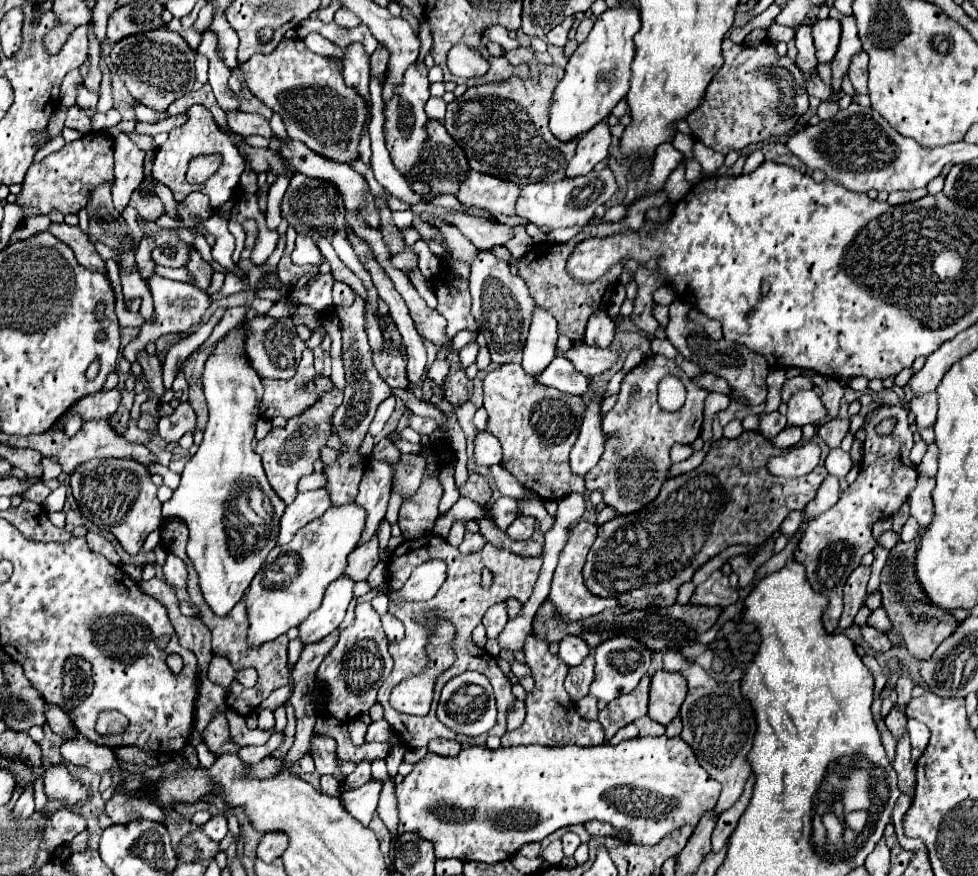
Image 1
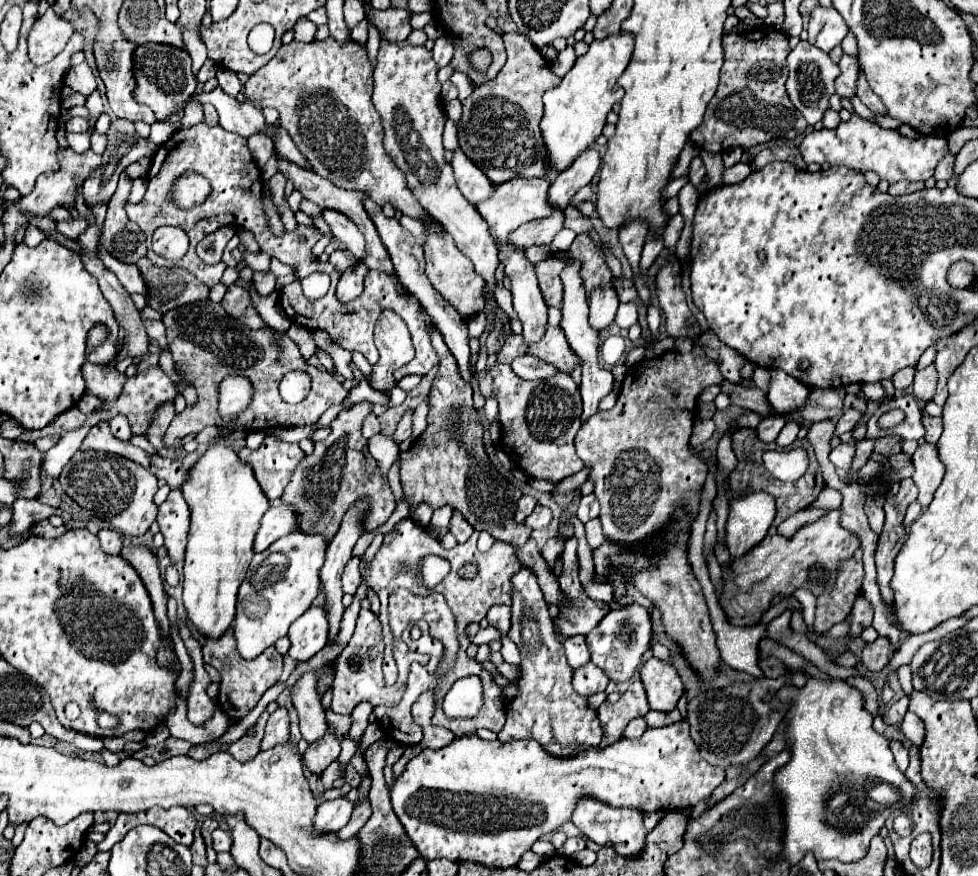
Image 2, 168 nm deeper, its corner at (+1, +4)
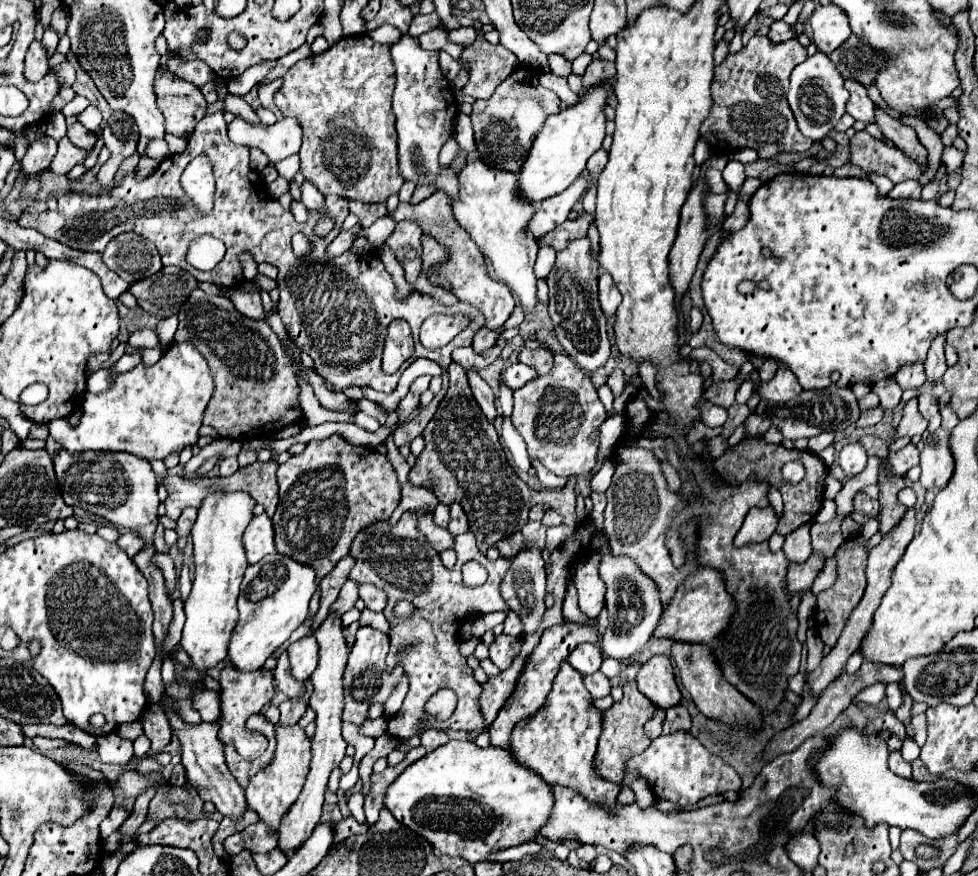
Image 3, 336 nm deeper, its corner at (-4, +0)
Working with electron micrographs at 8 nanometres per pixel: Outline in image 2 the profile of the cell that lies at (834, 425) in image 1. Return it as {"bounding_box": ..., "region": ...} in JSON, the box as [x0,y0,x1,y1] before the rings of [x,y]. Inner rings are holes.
{"bounding_box":[834,410,860,436],"region":[[[846,410],[842,416],[840,416],[840,420],[838,420],[838,424],[836,424],[836,430],[834,430],[834,436],[840,436],[840,434],[844,434],[844,432],[848,432],[848,430],[852,430],[856,424],[858,424],[858,420],[860,420],[860,412],[856,412],[856,410]]]}

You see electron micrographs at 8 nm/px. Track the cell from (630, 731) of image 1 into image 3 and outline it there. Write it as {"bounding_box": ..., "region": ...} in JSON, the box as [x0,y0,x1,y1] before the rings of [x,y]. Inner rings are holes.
{"bounding_box":[645,708,665,738],"region":[[[655,708],[655,716],[645,724],[645,734],[649,738],[657,738],[661,734],[661,728],[663,728],[663,716],[665,716],[665,710],[661,708]]]}

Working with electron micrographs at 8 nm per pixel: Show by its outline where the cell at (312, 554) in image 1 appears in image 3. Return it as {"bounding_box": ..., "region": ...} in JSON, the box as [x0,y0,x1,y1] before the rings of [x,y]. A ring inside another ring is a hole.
{"bounding_box":[227,554,315,672],"region":[[[271,554],[253,566],[247,566],[239,594],[239,620],[227,644],[227,660],[241,672],[259,670],[265,660],[303,624],[309,600],[315,594],[315,570],[295,560]]]}

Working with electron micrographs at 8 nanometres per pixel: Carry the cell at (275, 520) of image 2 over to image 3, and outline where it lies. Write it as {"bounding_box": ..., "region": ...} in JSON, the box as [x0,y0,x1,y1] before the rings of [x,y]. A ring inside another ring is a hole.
{"bounding_box":[243,514,275,564],"region":[[[261,514],[251,520],[247,532],[243,532],[243,546],[247,552],[247,562],[255,564],[263,556],[275,552],[273,542],[273,522],[267,514]]]}

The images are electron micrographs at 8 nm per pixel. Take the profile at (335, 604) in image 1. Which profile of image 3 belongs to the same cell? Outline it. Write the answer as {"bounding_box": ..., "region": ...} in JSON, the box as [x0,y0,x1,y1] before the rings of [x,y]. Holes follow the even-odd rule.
{"bounding_box":[287,634,319,682],"region":[[[313,634],[293,642],[287,648],[289,654],[289,664],[291,664],[291,674],[295,676],[295,680],[305,682],[311,672],[315,672],[317,668],[317,660],[319,660],[319,646]]]}

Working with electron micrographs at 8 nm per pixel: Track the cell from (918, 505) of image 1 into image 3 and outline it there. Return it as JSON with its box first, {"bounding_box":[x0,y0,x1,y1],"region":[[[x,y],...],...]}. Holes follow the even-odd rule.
{"bounding_box":[919,428,955,490],"region":[[[939,428],[925,440],[925,450],[921,452],[921,478],[919,478],[925,490],[943,488],[953,476],[955,460],[951,456],[949,436],[951,436],[949,430]]]}

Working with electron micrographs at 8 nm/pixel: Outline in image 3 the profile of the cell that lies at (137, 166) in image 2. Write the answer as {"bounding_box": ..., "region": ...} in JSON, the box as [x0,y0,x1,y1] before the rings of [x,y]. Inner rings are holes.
{"bounding_box":[114,152,139,186],"region":[[[135,152],[133,155],[131,155],[123,161],[122,165],[116,173],[114,186],[117,186],[118,182],[121,182],[126,174],[136,169],[139,159],[139,153]]]}

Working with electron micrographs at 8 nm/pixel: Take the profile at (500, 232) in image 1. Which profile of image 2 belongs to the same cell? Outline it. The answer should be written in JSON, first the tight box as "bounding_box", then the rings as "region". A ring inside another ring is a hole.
{"bounding_box":[510,212,564,248],"region":[[[554,212],[548,218],[526,222],[518,226],[514,232],[510,232],[510,244],[514,244],[516,248],[528,248],[534,244],[550,244],[554,234],[562,230],[562,220],[564,220],[564,214]]]}

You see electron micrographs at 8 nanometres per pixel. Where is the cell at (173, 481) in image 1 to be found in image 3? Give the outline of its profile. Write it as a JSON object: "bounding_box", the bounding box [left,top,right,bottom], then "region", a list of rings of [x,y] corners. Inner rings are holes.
{"bounding_box":[177,508,197,536],"region":[[[185,508],[183,514],[177,520],[177,534],[179,536],[189,536],[189,532],[195,524],[195,518],[197,518],[197,510],[195,508]]]}

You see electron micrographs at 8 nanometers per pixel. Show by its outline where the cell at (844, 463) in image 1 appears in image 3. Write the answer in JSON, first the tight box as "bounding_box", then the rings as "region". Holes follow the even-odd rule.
{"bounding_box":[839,442,869,476],"region":[[[857,442],[855,444],[847,444],[839,454],[839,466],[843,468],[843,472],[847,476],[855,476],[855,474],[865,470],[867,458],[869,458],[869,454],[861,444],[857,444]]]}

